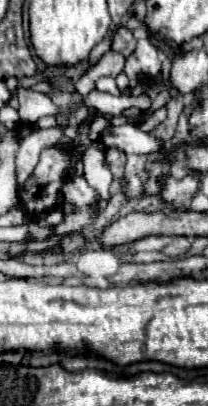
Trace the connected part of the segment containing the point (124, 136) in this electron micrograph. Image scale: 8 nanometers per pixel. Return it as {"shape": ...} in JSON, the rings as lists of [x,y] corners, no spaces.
{"shape":[[[131,124],[113,126],[111,130],[107,130],[101,136],[99,146],[119,148],[125,154],[161,154],[163,152],[161,138],[157,138],[153,132],[143,132]]]}

